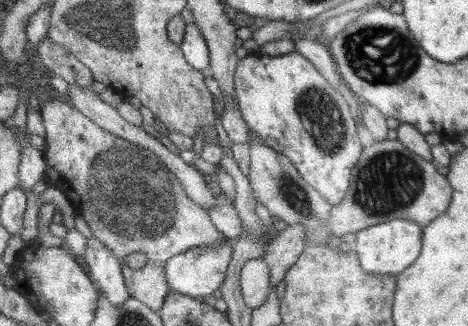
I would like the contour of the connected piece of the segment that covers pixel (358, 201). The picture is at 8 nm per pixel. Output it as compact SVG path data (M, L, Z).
M397 139L375 142L372 146L362 148L362 154L352 168L351 179L344 198L331 208L327 227L337 239L348 233L357 233L373 224L382 224L394 219L411 220L424 228L438 215L446 212L452 196L452 187L448 179L440 174L432 161L420 158L405 148Z

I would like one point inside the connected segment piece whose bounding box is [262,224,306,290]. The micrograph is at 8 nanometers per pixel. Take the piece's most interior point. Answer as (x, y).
(289, 241)

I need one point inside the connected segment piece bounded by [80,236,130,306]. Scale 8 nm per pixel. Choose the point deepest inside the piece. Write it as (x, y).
(103, 267)

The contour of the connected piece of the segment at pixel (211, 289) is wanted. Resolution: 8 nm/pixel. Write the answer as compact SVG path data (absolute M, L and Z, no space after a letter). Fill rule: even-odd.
M228 239L228 241L222 241L207 247L191 248L169 258L164 265L167 286L176 292L181 292L195 299L213 295L224 283L229 262L233 257L232 241Z

